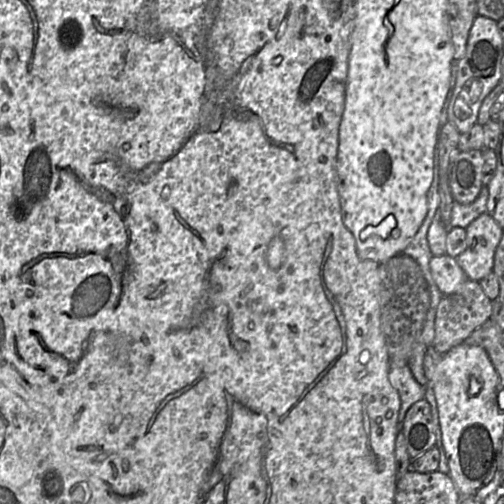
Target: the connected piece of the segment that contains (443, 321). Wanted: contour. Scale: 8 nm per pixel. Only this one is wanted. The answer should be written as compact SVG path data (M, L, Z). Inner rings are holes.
M466 280L454 293L443 295L435 315L435 336L433 346L435 350L444 355L454 346L463 343L471 333L490 319L492 314L492 300L481 288L478 281Z

